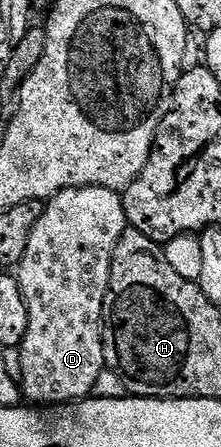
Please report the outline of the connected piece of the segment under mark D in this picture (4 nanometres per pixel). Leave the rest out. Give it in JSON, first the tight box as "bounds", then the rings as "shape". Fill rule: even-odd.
{"bounds":[16,185,127,405],"shape":[[[97,185],[56,193],[46,203],[40,221],[36,221],[32,237],[28,237],[28,249],[24,249],[24,257],[16,268],[20,293],[24,293],[24,305],[28,305],[28,333],[24,333],[20,348],[20,386],[31,404],[65,405],[81,401],[93,392],[96,377],[107,370],[102,336],[104,301],[110,288],[114,250],[127,229],[121,194]]]}

